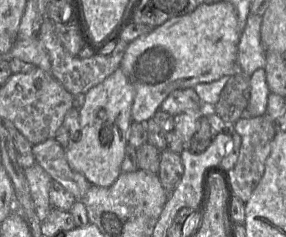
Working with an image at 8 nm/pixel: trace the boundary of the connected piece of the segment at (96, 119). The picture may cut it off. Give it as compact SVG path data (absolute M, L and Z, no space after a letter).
M120 68L83 96L83 105L79 110L80 137L64 152L70 168L81 173L93 185L109 187L121 173L133 122L131 109L134 97L134 87Z

